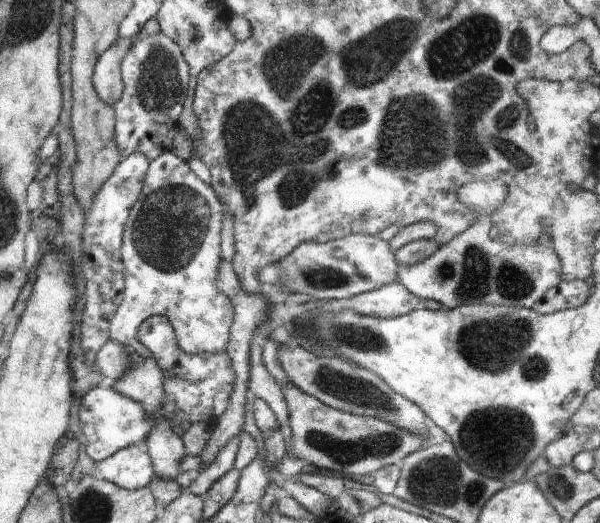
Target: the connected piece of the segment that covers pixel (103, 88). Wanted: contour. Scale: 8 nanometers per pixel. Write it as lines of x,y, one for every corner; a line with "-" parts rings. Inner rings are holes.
119,36
114,44
100,55
93,68
92,82
95,93
111,107
121,99
124,85
120,63
133,45
134,39

